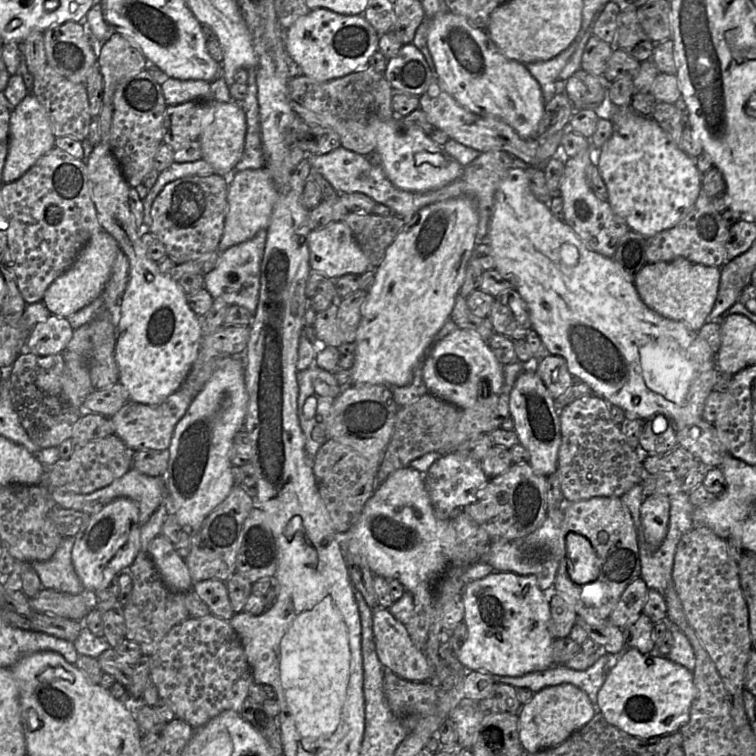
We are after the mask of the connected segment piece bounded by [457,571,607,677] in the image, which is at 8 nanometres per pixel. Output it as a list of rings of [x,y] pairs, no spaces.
[[[494,571],[469,583],[462,596],[468,637],[457,659],[467,670],[509,677],[543,671],[556,665],[577,671],[588,669],[607,653],[604,647],[590,656],[580,651],[564,664],[555,663],[552,653],[554,639],[549,630],[550,599],[539,588],[537,576],[532,574]]]

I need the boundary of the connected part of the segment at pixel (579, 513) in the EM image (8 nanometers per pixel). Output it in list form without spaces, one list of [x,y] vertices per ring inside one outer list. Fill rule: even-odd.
[[[593,497],[570,502],[563,506],[564,519],[559,536],[559,567],[555,579],[555,593],[559,593],[589,624],[608,620],[626,587],[641,575],[637,530],[631,514],[619,497]],[[575,532],[586,537],[597,556],[598,577],[588,583],[581,583],[566,554],[566,535]]]

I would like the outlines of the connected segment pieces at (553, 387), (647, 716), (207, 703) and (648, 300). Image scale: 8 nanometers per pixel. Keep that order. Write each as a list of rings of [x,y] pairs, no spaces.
[[[551,354],[537,360],[539,362],[536,374],[543,381],[550,395],[557,399],[573,384],[573,376],[567,368],[566,360]]]
[[[655,645],[655,649],[650,653],[641,653],[636,648],[626,648],[605,678],[597,699],[600,711],[608,723],[632,736],[651,738],[681,729],[690,718],[690,708],[695,697],[693,672],[661,655]]]
[[[209,614],[189,617],[167,633],[151,656],[150,681],[157,687],[160,698],[172,708],[176,719],[185,721],[196,730],[223,711],[240,713],[244,701],[249,697],[253,678],[241,641],[229,621]]]
[[[677,257],[670,262],[645,264],[634,282],[640,299],[657,314],[682,322],[698,332],[708,321],[720,284],[720,267],[709,267]]]

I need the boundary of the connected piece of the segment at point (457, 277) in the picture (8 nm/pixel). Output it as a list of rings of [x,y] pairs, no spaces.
[[[465,196],[425,206],[405,223],[375,270],[373,286],[362,306],[362,318],[354,342],[355,360],[350,369],[353,384],[402,387],[411,383],[416,365],[428,358],[434,347],[433,338],[450,318],[468,261],[476,245],[478,223],[476,203],[473,198]]]

